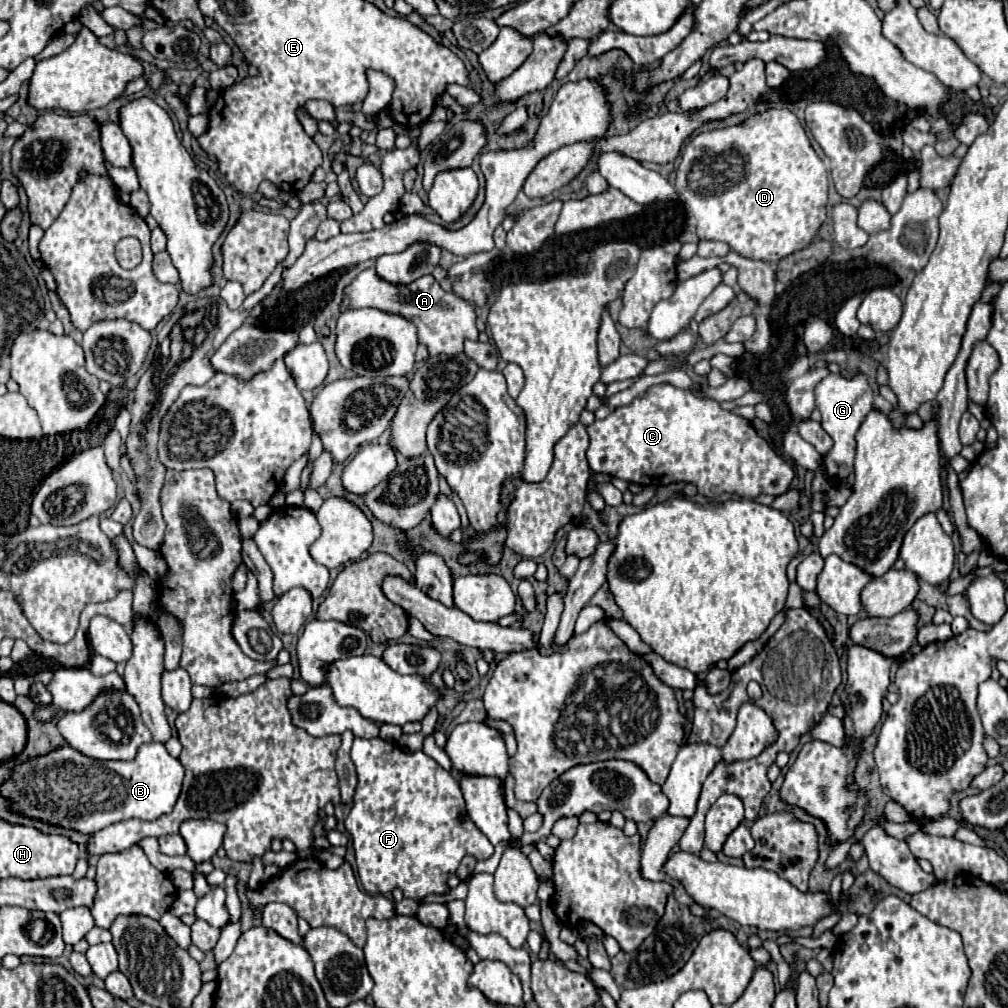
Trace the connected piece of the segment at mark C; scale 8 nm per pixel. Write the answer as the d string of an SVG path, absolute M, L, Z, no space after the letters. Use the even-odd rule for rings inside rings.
M654 385L630 405L614 409L606 419L594 421L586 427L590 435L588 465L594 473L620 477L642 487L660 487L668 483L694 483L704 497L718 497L722 493L738 493L746 499L756 495L786 493L794 471L778 457L772 447L754 431L752 423L740 415L724 411L714 399L698 399L690 391L672 385Z

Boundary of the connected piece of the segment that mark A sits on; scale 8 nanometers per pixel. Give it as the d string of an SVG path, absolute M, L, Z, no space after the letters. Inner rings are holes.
M368 267L350 285L346 285L344 299L338 309L340 313L344 313L350 309L370 307L370 309L380 309L386 313L402 315L404 319L412 321L418 327L418 343L428 349L430 357L436 357L436 355L456 355L462 351L466 339L470 341L478 339L478 329L474 325L474 311L460 309L460 307L470 307L470 305L466 303L454 305L454 301L458 301L458 297L450 291L444 291L432 275L424 275L408 285L396 285L396 283L388 283L382 277L378 277L374 267ZM458 319L462 321L462 331L456 337L454 325L458 323Z

